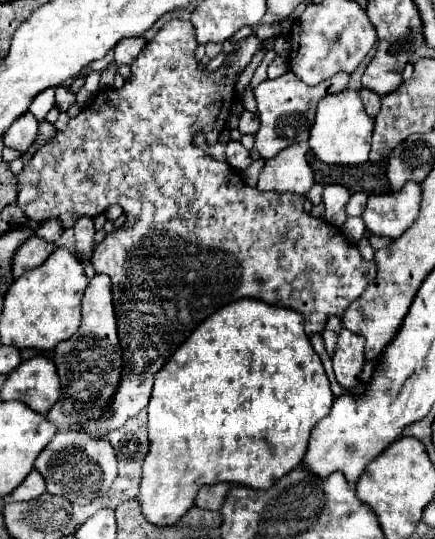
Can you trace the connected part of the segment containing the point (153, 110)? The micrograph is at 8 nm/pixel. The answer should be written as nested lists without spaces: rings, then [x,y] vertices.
[[[173,18],[169,20],[157,34],[155,38],[151,38],[147,42],[147,46],[141,50],[141,54],[137,56],[137,60],[131,64],[131,80],[125,82],[125,86],[121,90],[99,90],[93,98],[93,102],[83,108],[83,112],[75,118],[69,120],[69,124],[59,130],[47,144],[43,144],[35,156],[25,164],[25,168],[19,172],[17,180],[19,180],[19,196],[17,196],[17,206],[33,220],[33,222],[45,222],[49,218],[59,218],[63,222],[63,228],[71,228],[73,222],[81,216],[99,216],[103,210],[107,210],[111,204],[119,204],[123,208],[123,212],[127,214],[125,224],[119,230],[113,230],[105,236],[105,240],[101,244],[97,244],[93,248],[93,256],[91,256],[91,264],[95,268],[95,272],[105,272],[111,278],[113,284],[113,302],[115,302],[115,314],[117,314],[117,328],[119,328],[119,340],[121,340],[121,348],[123,348],[123,376],[121,376],[121,384],[119,390],[113,398],[113,404],[109,408],[109,412],[113,412],[109,418],[105,420],[97,420],[97,422],[87,422],[83,426],[83,430],[87,430],[93,436],[105,436],[111,430],[123,426],[129,418],[137,416],[147,404],[149,404],[149,396],[151,396],[151,388],[153,388],[153,378],[155,374],[161,370],[161,366],[171,358],[171,354],[187,340],[187,336],[205,320],[209,318],[213,312],[219,310],[219,302],[221,306],[227,306],[235,300],[241,298],[255,298],[261,302],[267,302],[271,306],[283,306],[283,308],[291,308],[299,314],[303,314],[305,318],[305,334],[313,336],[313,334],[321,334],[327,318],[337,314],[343,316],[343,312],[349,308],[349,304],[353,300],[357,300],[365,288],[369,286],[369,282],[373,282],[375,278],[375,262],[367,262],[361,258],[359,250],[347,242],[347,238],[343,236],[341,228],[327,224],[325,220],[319,220],[311,214],[307,214],[303,210],[303,196],[301,194],[293,194],[293,192],[259,192],[257,188],[251,188],[243,182],[241,174],[231,170],[231,166],[227,166],[225,162],[215,160],[213,156],[209,156],[207,152],[199,150],[193,144],[193,138],[197,132],[201,132],[207,138],[207,144],[213,146],[219,140],[221,130],[227,124],[229,112],[233,108],[235,102],[235,80],[237,74],[249,64],[251,56],[257,52],[257,48],[261,46],[261,40],[257,36],[247,36],[245,40],[239,42],[239,54],[235,54],[233,58],[229,58],[219,70],[209,72],[209,70],[199,70],[197,68],[197,60],[193,56],[195,48],[197,48],[197,40],[195,40],[195,30],[191,26],[191,22],[187,20],[179,20]]]

